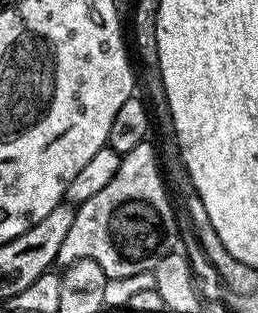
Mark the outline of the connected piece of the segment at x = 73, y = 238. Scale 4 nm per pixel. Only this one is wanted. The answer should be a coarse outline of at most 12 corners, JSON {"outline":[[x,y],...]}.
{"outline":[[158,148],[123,155],[76,208],[62,268],[153,272],[178,246]]}

